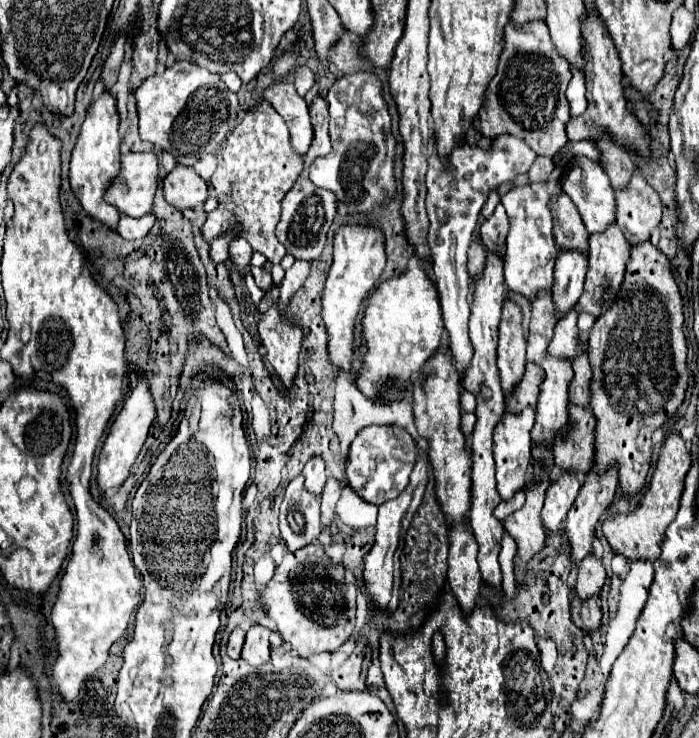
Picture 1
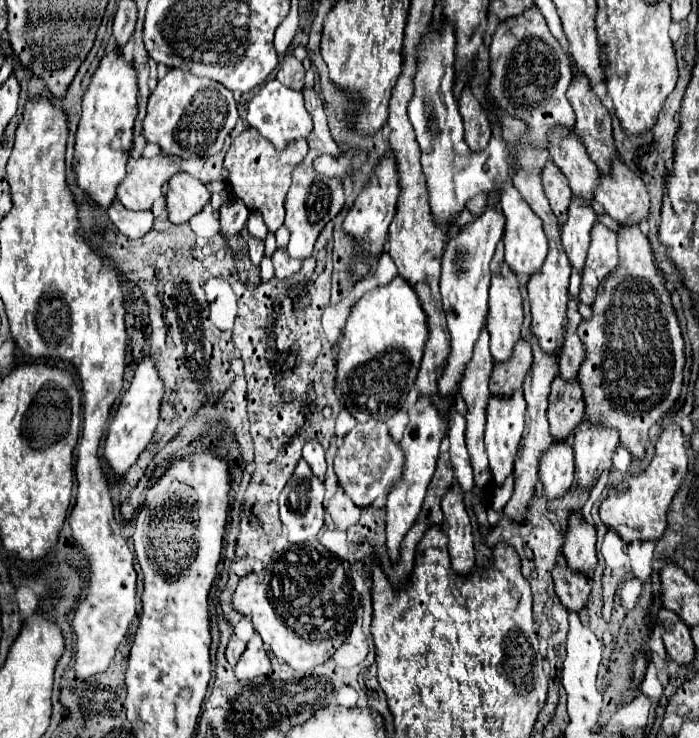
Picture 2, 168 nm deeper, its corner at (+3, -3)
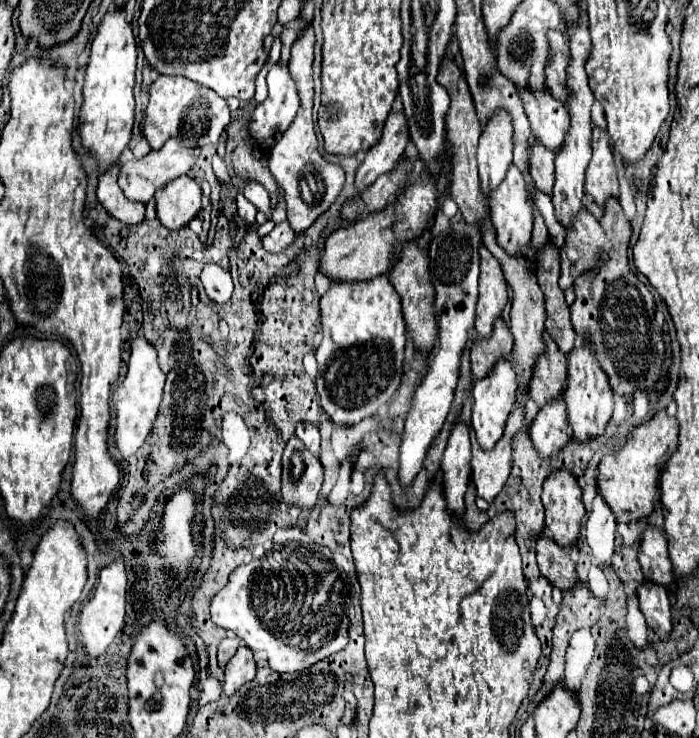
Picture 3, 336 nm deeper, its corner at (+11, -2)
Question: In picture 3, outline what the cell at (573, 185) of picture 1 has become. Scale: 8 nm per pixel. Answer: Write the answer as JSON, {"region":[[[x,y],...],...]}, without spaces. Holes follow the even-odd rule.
{"region":[[[527,87],[519,91],[519,95],[535,139],[553,153],[561,151],[565,137],[569,133],[567,109],[561,103],[557,103],[557,99],[549,95],[549,91],[543,91],[541,95],[533,95],[533,91],[529,91]]]}

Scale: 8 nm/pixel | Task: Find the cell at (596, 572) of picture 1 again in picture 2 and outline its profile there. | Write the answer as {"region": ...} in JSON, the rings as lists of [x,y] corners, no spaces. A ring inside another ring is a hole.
{"region":[[[573,514],[569,516],[565,534],[567,536],[565,536],[565,544],[561,550],[563,550],[563,556],[569,568],[589,574],[589,570],[595,568],[597,564],[595,526],[589,524],[581,514]]]}

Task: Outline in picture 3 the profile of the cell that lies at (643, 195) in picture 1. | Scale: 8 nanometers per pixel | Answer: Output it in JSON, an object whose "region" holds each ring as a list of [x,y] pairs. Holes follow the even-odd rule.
{"region":[[[601,127],[593,129],[593,157],[585,173],[585,193],[593,197],[599,207],[605,207],[607,199],[619,199],[619,179],[613,165],[613,153],[607,143],[607,133]]]}

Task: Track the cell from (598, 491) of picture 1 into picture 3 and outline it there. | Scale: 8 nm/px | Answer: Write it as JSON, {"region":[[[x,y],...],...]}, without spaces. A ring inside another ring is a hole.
{"region":[[[589,343],[569,353],[569,381],[567,381],[567,391],[563,397],[567,403],[567,417],[573,429],[573,439],[579,443],[589,443],[591,439],[601,437],[613,413],[613,393],[609,391],[609,381],[605,379],[605,373],[595,361],[595,355]]]}

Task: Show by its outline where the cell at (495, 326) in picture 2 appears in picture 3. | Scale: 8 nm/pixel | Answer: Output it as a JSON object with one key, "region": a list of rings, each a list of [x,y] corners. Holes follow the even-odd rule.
{"region":[[[481,247],[481,295],[477,301],[475,329],[479,337],[489,339],[495,321],[501,317],[509,299],[509,285],[505,281],[501,263],[487,247]]]}

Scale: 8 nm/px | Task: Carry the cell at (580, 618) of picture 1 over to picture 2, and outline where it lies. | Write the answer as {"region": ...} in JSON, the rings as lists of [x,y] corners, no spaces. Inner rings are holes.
{"region":[[[555,564],[553,568],[553,582],[555,582],[555,594],[563,602],[567,610],[579,612],[589,598],[591,586],[585,574],[571,570],[567,564]]]}

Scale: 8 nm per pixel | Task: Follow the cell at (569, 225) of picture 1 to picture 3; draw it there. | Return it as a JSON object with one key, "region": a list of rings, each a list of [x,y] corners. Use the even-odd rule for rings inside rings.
{"region":[[[537,141],[533,143],[533,159],[531,159],[531,175],[537,183],[537,189],[545,195],[553,195],[553,183],[555,183],[555,155],[545,151]]]}

